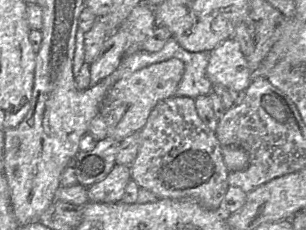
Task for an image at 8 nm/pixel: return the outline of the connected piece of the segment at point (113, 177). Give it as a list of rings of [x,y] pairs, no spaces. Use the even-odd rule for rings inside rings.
[[[116,164],[102,181],[86,187],[88,199],[91,203],[118,203],[130,180],[130,166]]]

